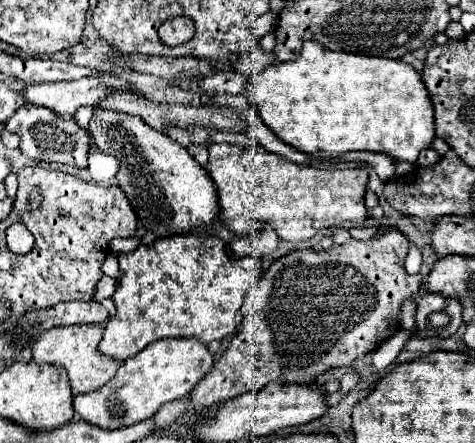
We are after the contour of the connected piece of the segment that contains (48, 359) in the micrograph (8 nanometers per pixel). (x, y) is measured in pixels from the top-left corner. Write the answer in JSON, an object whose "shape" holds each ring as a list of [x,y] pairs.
{"shape":[[[65,326],[65,328],[51,328],[37,336],[33,344],[33,360],[37,364],[61,364],[65,366],[71,382],[73,394],[93,392],[101,388],[105,382],[109,382],[117,370],[119,362],[115,358],[109,358],[97,350],[97,344],[103,338],[103,326]]]}

